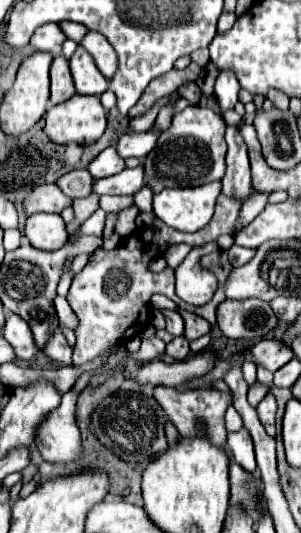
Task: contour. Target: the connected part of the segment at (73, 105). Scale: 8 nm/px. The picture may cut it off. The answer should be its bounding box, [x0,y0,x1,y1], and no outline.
[45,96,107,146]

